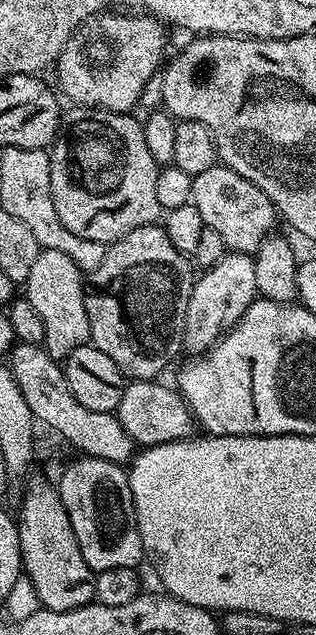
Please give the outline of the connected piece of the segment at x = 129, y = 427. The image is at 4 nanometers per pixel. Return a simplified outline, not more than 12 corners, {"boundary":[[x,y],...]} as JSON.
{"boundary":[[164,381],[129,382],[114,412],[133,444],[193,438],[188,402]]}

